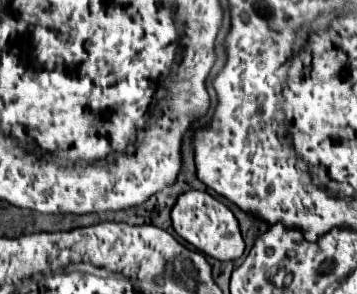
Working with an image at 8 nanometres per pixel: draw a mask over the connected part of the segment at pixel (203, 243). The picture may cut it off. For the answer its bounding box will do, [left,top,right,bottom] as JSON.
[172,191,244,261]

